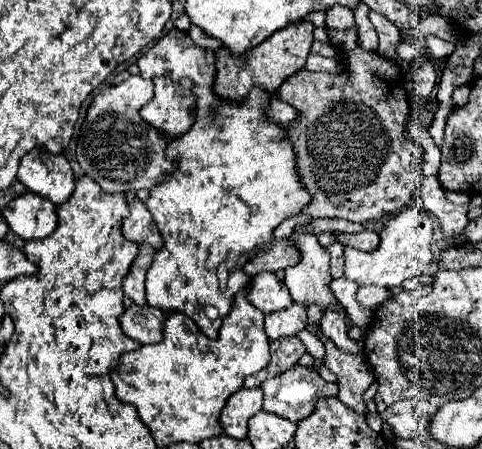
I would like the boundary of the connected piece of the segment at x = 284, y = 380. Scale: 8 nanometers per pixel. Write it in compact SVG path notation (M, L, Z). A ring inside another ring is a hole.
M300 364L292 366L278 378L268 378L266 382L262 382L262 390L264 390L264 410L278 414L290 422L300 422L300 420L308 418L314 412L314 404L318 402L318 398L338 396L338 384L328 384L326 380L322 380L322 376L316 372L316 368L312 368L312 366L306 368Z

